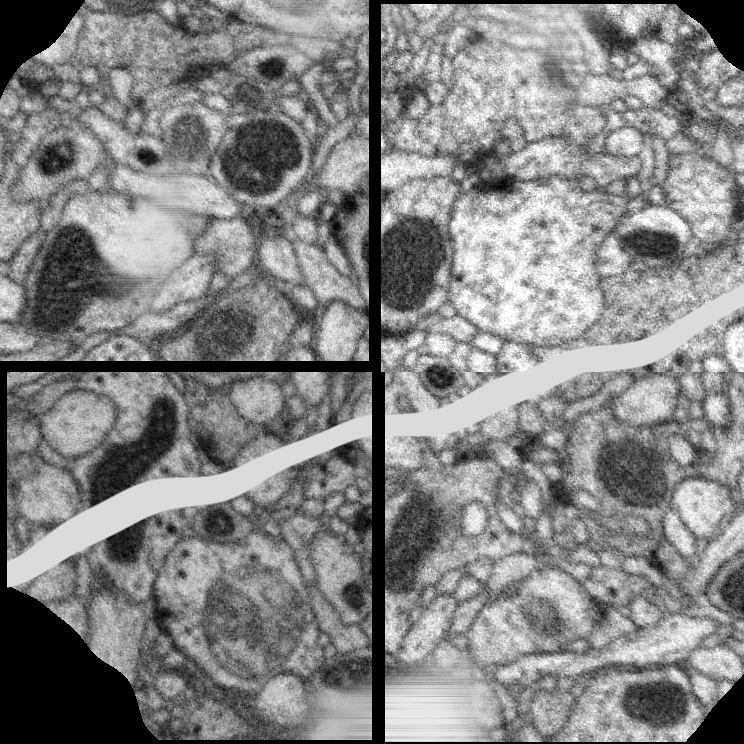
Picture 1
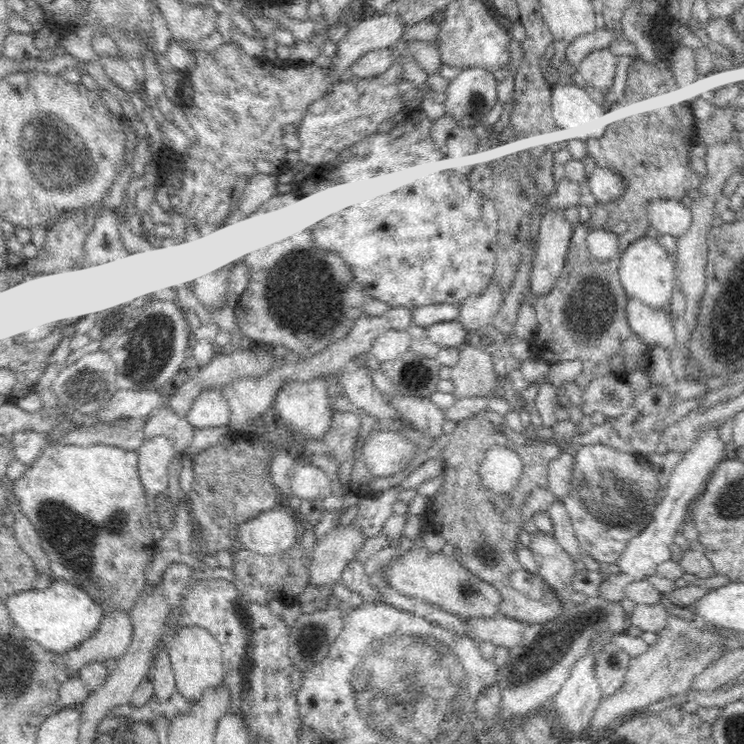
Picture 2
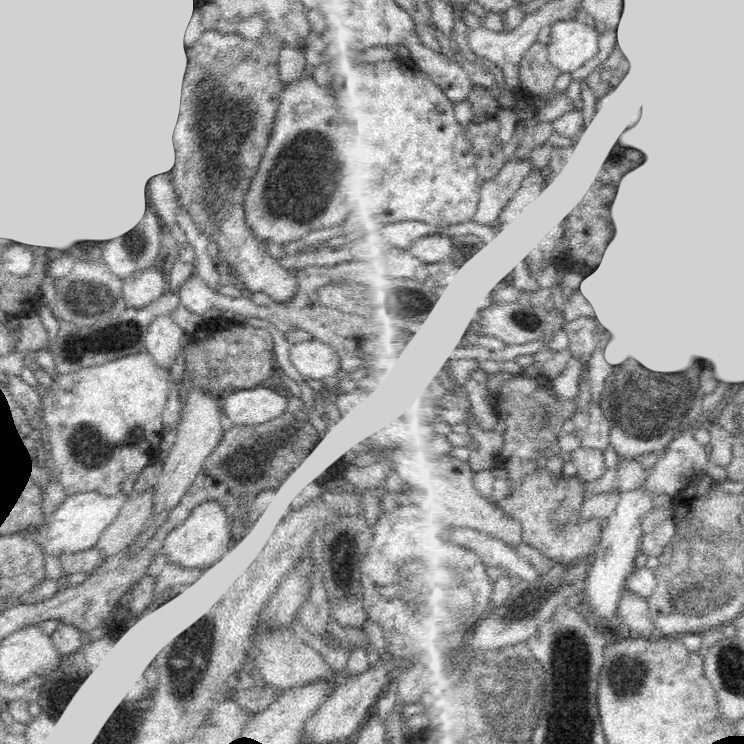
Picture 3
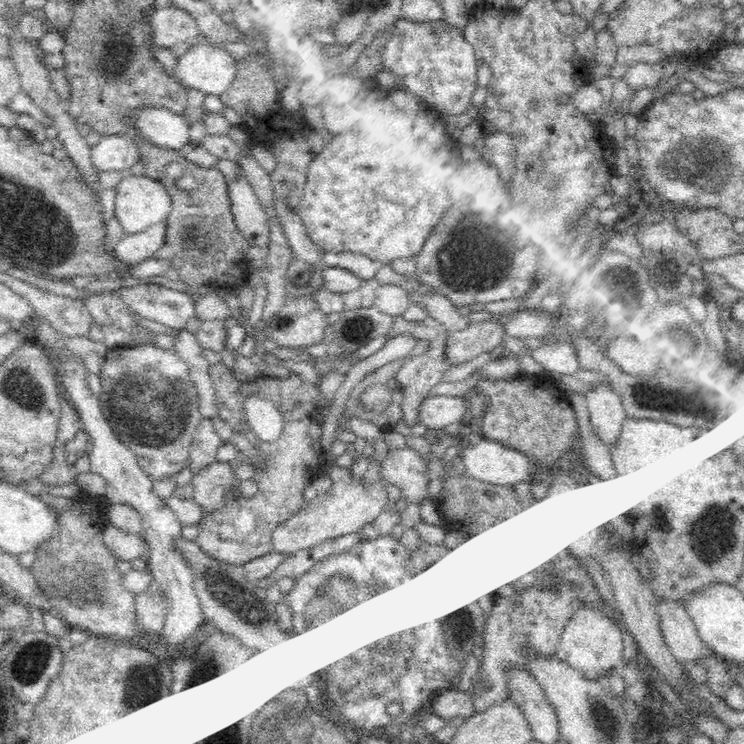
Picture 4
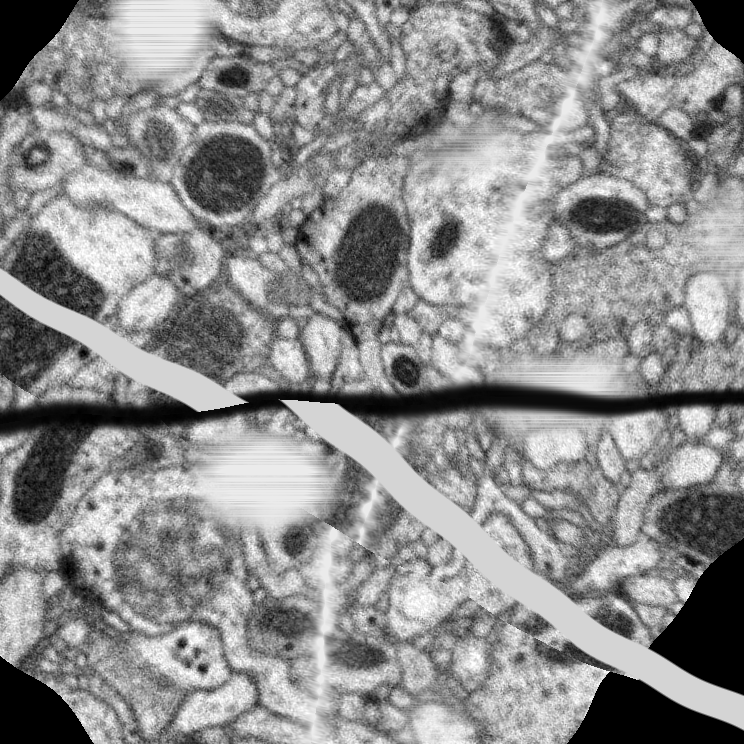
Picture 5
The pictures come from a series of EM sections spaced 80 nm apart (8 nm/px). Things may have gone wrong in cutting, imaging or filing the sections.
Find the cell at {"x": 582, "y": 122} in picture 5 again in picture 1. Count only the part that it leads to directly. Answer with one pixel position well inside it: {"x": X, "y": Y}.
{"x": 624, "y": 142}

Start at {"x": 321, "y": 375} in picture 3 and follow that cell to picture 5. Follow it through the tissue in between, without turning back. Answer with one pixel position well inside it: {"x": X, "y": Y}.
{"x": 288, "y": 357}

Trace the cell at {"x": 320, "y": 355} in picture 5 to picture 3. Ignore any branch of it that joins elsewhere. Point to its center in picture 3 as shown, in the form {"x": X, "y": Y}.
{"x": 219, "y": 98}

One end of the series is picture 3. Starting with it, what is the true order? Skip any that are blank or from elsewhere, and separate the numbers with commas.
3, 4, 2, 1, 5

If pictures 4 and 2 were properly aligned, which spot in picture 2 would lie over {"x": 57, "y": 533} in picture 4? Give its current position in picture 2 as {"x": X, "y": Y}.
{"x": 709, "y": 614}

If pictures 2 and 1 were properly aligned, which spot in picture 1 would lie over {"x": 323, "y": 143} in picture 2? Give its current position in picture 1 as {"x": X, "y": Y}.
{"x": 531, "y": 165}

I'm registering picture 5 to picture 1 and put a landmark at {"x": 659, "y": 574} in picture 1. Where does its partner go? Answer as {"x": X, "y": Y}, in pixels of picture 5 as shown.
{"x": 590, "y": 503}

